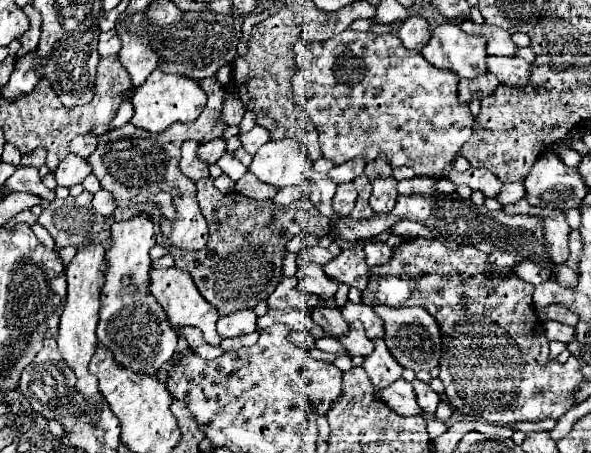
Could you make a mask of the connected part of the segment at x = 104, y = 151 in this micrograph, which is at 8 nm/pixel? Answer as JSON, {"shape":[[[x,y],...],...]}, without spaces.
{"shape":[[[205,77],[199,81],[199,87],[207,93],[207,107],[205,111],[197,117],[193,123],[185,125],[171,125],[163,133],[149,133],[145,129],[139,129],[131,123],[107,131],[105,135],[99,137],[99,147],[95,149],[93,155],[87,157],[87,161],[93,167],[93,175],[101,181],[101,187],[107,189],[115,203],[119,207],[129,207],[129,205],[139,205],[151,201],[153,195],[165,191],[171,193],[173,205],[177,211],[175,219],[161,218],[161,229],[163,235],[171,239],[173,245],[177,245],[183,251],[197,251],[203,249],[207,243],[207,221],[201,215],[201,209],[197,205],[197,189],[195,183],[185,177],[179,169],[179,159],[181,159],[181,145],[187,139],[207,143],[215,137],[221,137],[225,131],[225,123],[221,121],[221,111],[223,111],[223,95],[225,89],[219,85],[215,77]]]}

